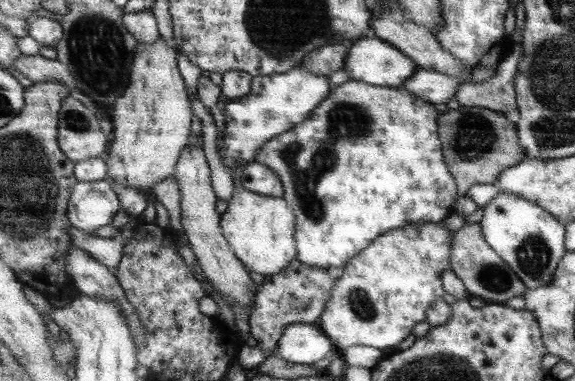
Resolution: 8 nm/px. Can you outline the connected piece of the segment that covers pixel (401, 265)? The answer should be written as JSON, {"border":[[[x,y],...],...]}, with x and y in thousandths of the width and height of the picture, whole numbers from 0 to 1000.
{"border":[[[770,585],[708,591],[704,601],[670,612],[607,685],[597,709],[588,711],[579,780],[572,785],[569,811],[562,814],[553,850],[576,887],[586,919],[597,924],[616,906],[637,906],[664,919],[673,911],[687,913],[711,885],[722,853],[744,843],[746,808],[753,795],[774,782],[769,722],[786,706],[788,625],[791,606],[781,606]]]}

